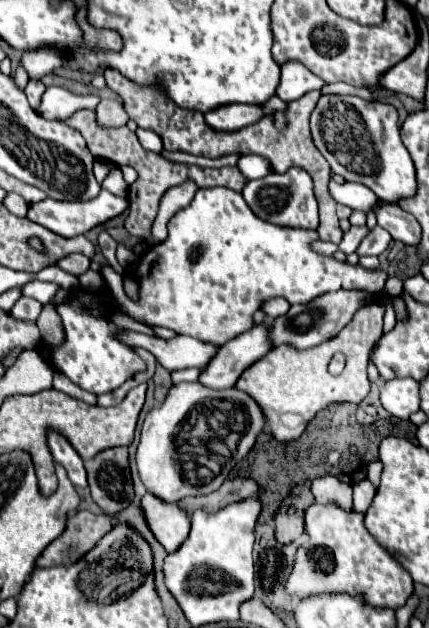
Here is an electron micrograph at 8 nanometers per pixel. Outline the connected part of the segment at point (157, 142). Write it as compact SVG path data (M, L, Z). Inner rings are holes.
M136 129L136 135L138 135L138 139L140 139L140 145L144 147L144 149L148 149L148 151L154 151L154 153L160 153L162 151L162 139L154 133L154 131L150 131L150 129Z

